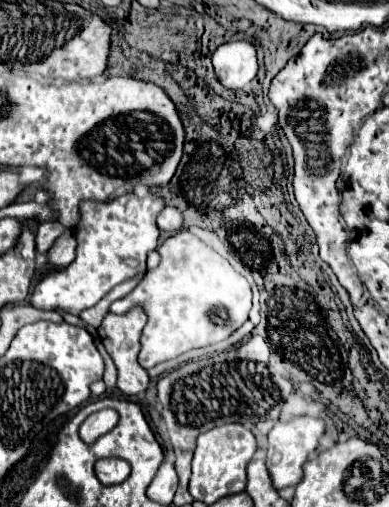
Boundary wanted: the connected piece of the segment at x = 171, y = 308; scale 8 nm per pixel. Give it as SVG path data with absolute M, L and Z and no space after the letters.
M182 229L168 237L158 247L158 253L162 257L160 265L148 271L134 291L110 307L112 313L142 307L148 315L148 323L142 329L142 351L138 355L138 363L144 369L176 359L190 349L224 341L248 319L252 307L250 283L190 231Z

